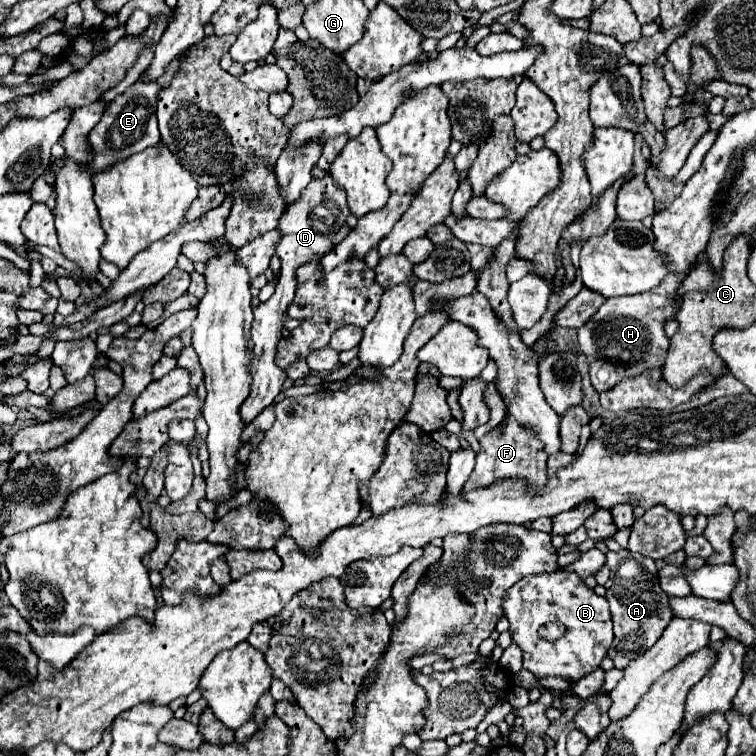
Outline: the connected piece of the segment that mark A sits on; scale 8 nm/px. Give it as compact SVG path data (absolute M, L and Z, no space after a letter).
M618 550L606 554L606 564L612 572L606 582L606 600L614 622L614 642L608 648L608 658L614 660L614 668L624 670L630 660L646 652L662 636L664 628L672 620L672 610L668 606L668 596L664 596L656 580L658 568L652 558L630 550Z

